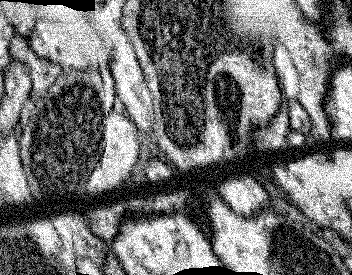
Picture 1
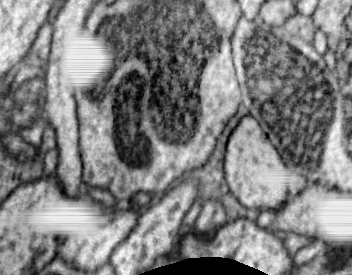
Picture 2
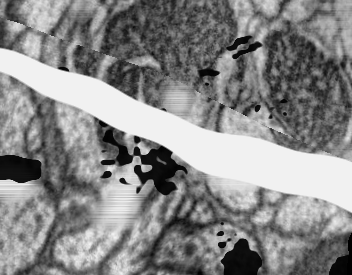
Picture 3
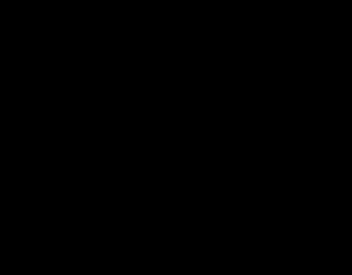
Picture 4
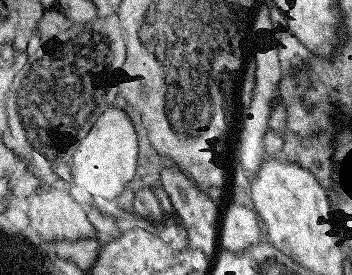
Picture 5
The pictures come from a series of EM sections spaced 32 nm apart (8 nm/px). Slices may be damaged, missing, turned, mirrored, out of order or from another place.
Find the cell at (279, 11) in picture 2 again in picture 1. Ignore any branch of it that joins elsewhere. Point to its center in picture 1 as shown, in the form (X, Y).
(49, 40)

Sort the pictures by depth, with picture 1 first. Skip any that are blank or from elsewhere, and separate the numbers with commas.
1, 3, 5, 2

